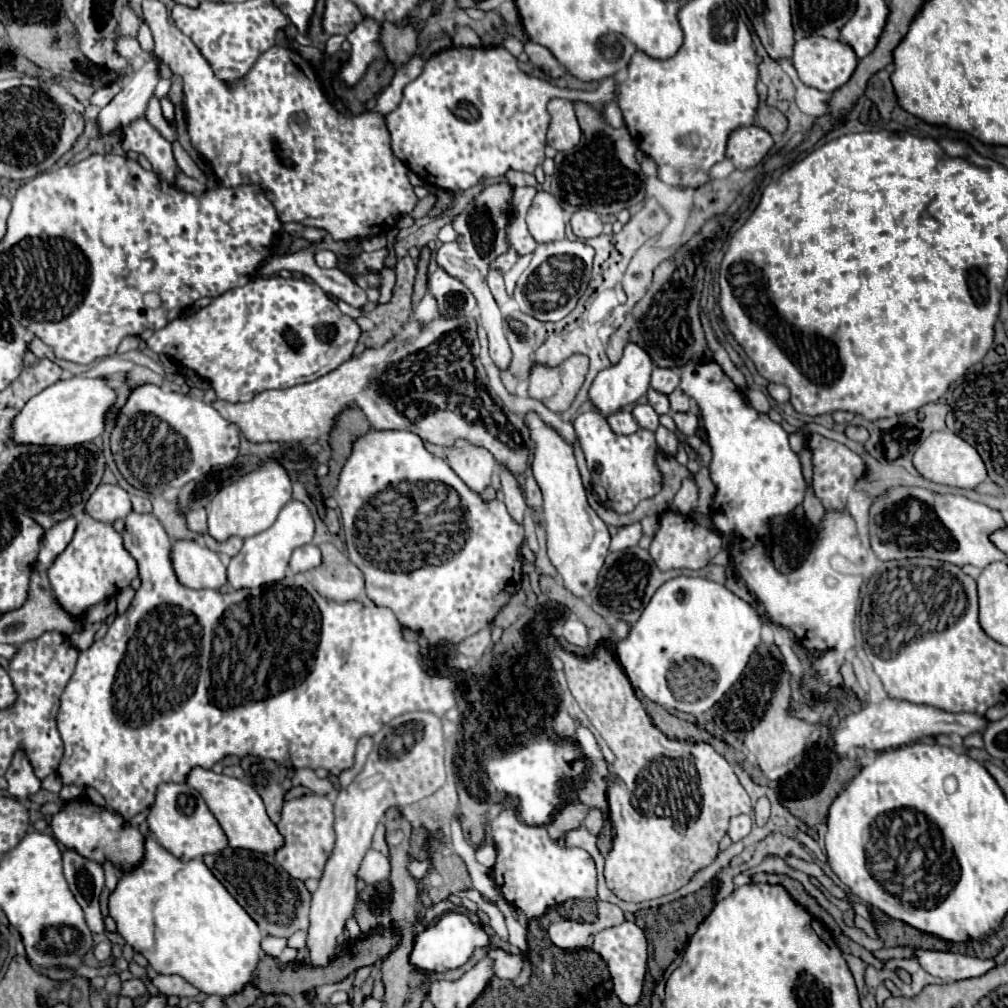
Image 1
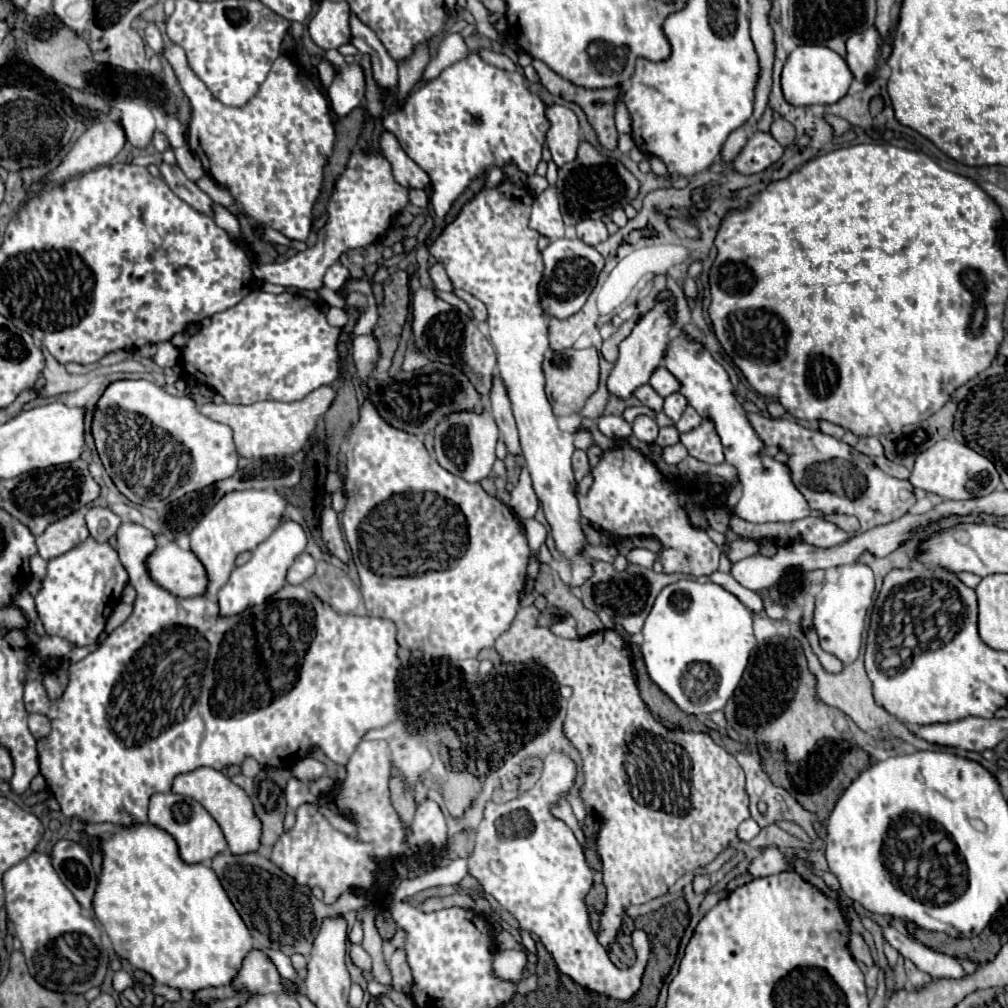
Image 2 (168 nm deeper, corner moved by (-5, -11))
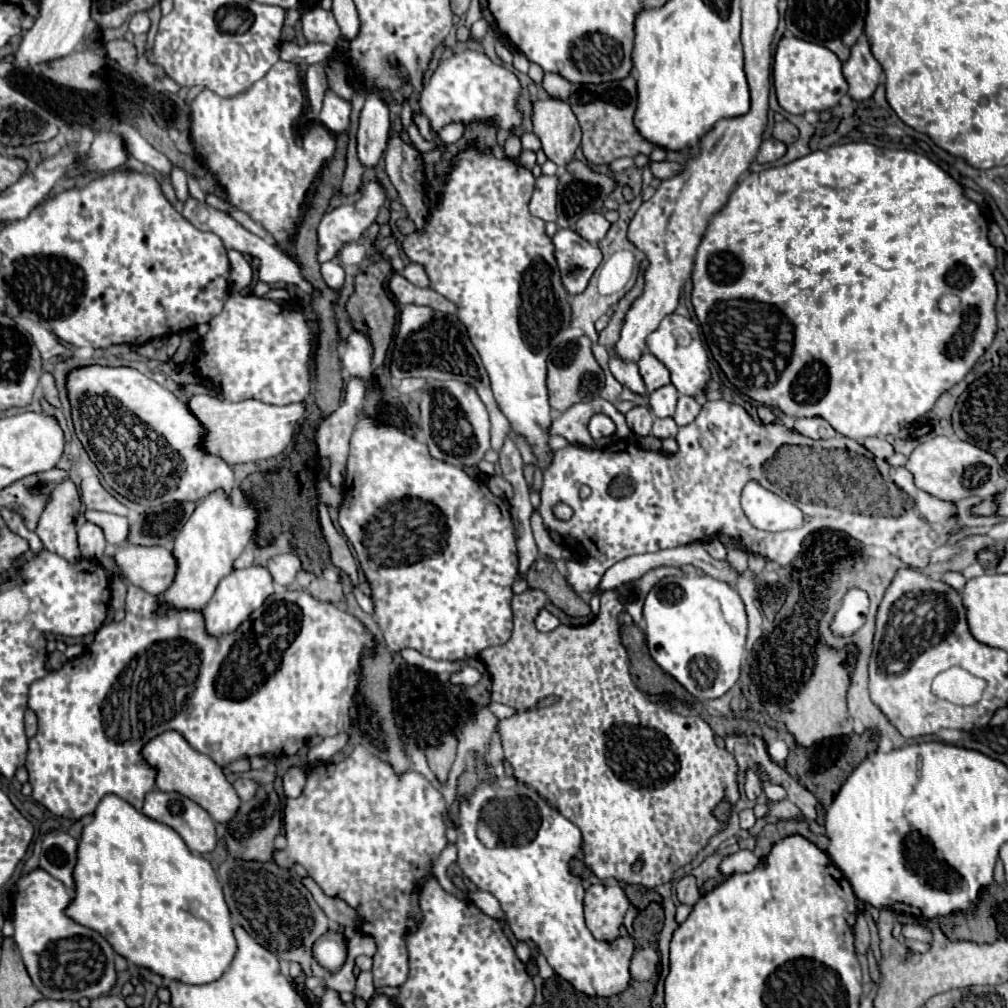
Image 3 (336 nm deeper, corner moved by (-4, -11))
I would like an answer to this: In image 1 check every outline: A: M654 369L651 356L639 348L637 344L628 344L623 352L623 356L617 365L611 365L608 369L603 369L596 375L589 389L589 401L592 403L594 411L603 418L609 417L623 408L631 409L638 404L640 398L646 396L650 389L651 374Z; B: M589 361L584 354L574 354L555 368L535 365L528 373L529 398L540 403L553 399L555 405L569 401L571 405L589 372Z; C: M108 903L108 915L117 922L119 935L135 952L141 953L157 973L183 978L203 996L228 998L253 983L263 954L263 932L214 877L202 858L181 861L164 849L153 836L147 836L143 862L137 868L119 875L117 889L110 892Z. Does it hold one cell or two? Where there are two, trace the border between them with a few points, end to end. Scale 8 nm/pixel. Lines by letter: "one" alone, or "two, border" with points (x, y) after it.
A: one
B: one
C: one

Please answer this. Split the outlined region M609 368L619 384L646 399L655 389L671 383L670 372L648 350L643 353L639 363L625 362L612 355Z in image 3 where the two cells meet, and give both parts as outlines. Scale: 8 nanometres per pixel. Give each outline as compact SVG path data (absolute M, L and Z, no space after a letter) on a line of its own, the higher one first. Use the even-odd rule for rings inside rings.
M646 351L641 356L641 360L637 363L639 372L643 378L648 394L655 392L667 384L671 383L670 372L667 371L665 365L659 362L655 356L651 355L650 351Z
M612 355L609 360L609 368L619 384L629 388L631 392L634 392L638 396L647 399L648 392L637 363L625 362L615 355Z

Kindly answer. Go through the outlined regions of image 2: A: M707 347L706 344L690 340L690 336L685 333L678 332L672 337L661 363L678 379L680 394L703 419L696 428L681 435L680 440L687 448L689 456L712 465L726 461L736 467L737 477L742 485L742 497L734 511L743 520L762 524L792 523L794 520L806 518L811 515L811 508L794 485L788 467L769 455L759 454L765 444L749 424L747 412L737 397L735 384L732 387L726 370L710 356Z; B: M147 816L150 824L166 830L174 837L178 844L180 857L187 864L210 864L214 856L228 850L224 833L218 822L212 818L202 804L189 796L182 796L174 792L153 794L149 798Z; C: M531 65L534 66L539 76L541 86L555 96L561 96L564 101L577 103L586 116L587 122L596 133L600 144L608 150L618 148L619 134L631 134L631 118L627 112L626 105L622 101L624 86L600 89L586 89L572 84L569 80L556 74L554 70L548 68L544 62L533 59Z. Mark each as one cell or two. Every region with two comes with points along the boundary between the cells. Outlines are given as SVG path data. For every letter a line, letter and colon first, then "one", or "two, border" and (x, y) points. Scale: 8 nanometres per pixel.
A: two, border (703, 419), (708, 417), (713, 422), (715, 431), (722, 444), (725, 460)
B: one
C: two, border (621, 100), (616, 105), (614, 113), (614, 124), (619, 133)

